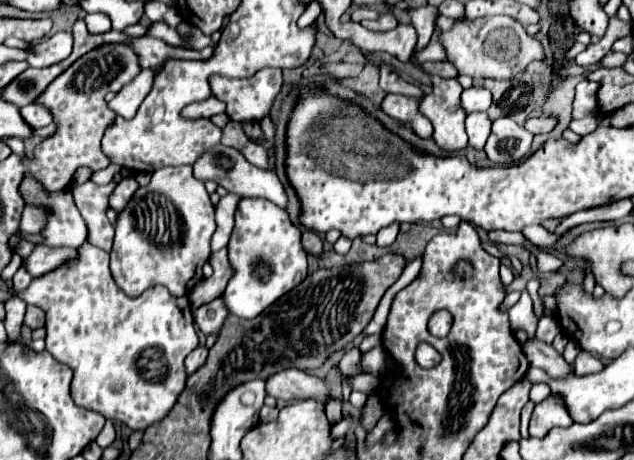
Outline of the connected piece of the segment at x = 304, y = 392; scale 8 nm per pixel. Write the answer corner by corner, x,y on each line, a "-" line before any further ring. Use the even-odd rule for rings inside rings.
289,368
285,372
277,372
269,376
265,380
265,392
267,396
273,396
285,402
295,400
295,398
301,398
301,400
313,398
313,400
325,402
329,396
329,390
325,388
323,380
309,376
307,372
301,372
297,368

